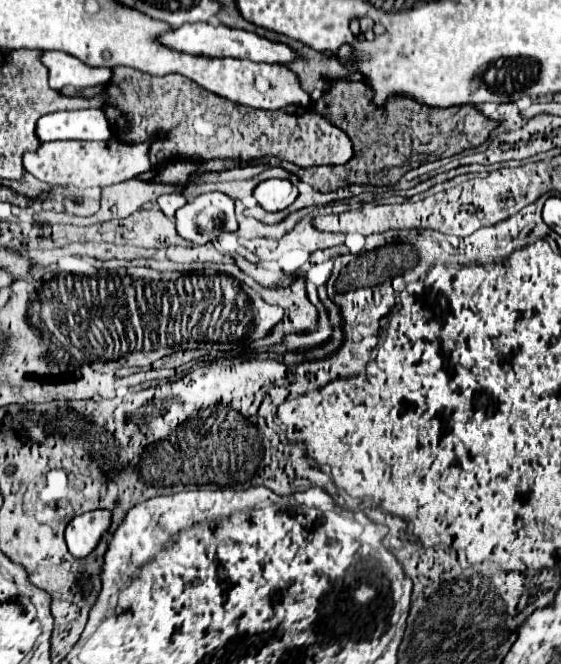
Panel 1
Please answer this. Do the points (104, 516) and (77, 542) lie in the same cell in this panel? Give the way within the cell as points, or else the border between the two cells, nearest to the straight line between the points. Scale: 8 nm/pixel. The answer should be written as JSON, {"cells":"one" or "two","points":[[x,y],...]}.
{"cells":"one","points":[[85,533]]}

